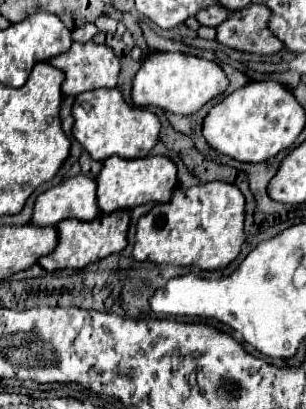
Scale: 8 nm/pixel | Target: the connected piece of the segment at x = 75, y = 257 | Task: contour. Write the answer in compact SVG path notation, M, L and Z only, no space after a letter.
M118 210L118 212L112 212L112 214L98 214L94 218L94 222L82 222L82 220L76 220L76 218L62 220L56 226L58 246L48 256L42 256L42 260L38 260L38 264L44 270L54 272L54 270L64 270L64 268L84 268L90 262L102 260L110 254L116 254L126 246L128 224L130 224L128 210Z

